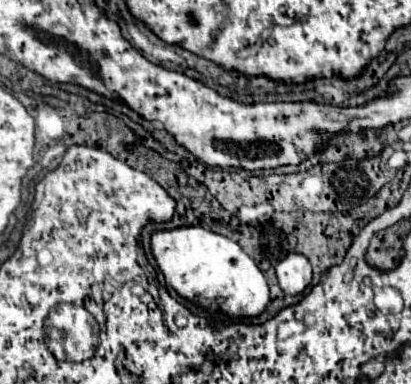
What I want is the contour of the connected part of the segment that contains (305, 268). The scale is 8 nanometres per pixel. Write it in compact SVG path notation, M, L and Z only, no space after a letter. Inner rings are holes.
M289 253L279 265L277 265L277 279L279 287L287 295L299 295L303 289L311 283L311 263L307 257L299 253Z

